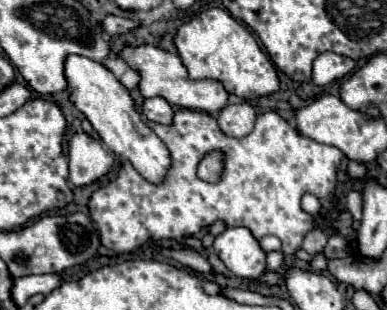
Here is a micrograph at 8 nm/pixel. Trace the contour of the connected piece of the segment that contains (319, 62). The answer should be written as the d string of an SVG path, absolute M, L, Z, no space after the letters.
M322 52L312 66L312 84L326 86L334 80L342 80L354 68L356 68L356 62L346 56L340 56L334 52Z

